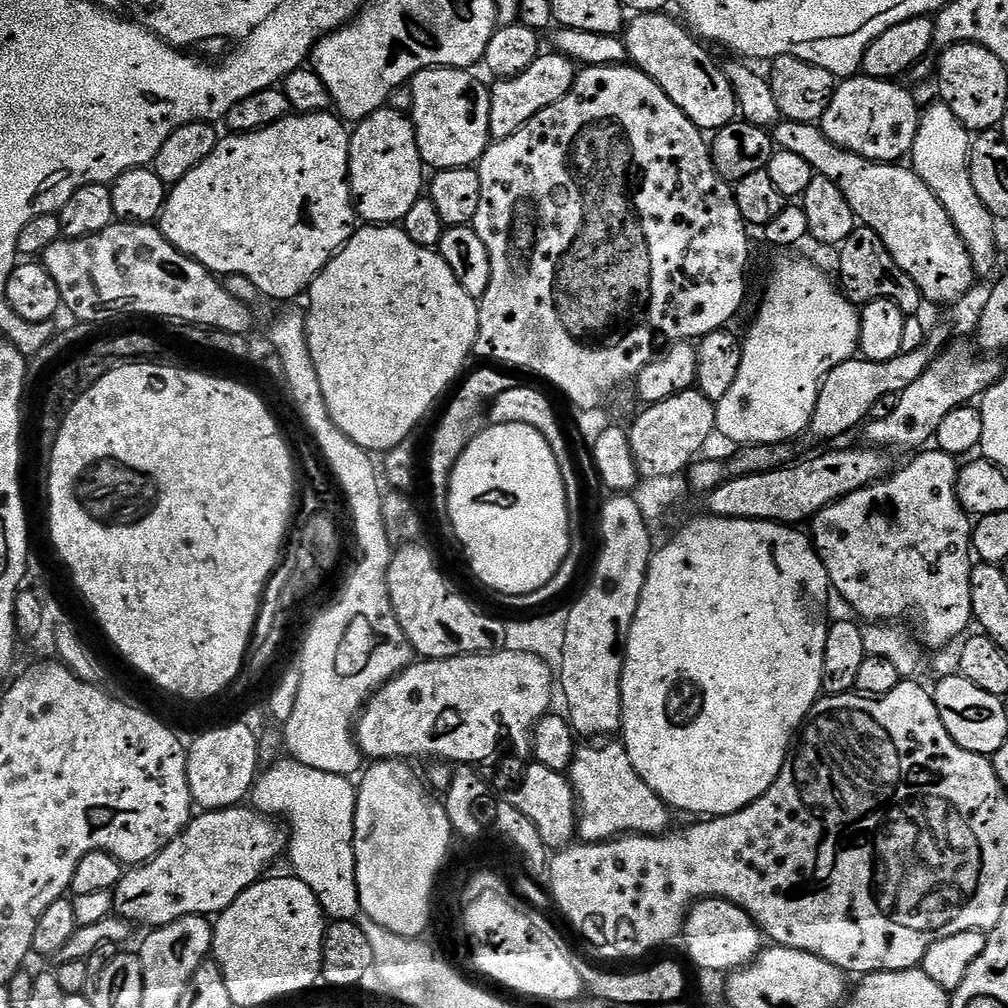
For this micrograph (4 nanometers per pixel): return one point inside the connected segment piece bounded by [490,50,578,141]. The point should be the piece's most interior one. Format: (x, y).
(513, 101)

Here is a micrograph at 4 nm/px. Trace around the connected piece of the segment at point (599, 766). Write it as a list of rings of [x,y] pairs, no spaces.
[[[623,743],[601,744],[604,744],[601,748],[577,747],[572,757],[570,779],[572,789],[576,791],[579,839],[585,844],[602,844],[629,834],[658,836],[667,833],[670,809],[663,798],[642,782]]]

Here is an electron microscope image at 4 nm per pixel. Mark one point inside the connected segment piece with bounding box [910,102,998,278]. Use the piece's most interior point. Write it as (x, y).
(939, 156)

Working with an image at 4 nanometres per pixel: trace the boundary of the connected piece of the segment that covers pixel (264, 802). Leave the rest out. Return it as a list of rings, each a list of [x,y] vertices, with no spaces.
[[[280,758],[257,775],[250,793],[251,807],[265,817],[279,818],[290,829],[295,842],[289,843],[286,860],[288,856],[291,871],[314,890],[325,917],[332,920],[359,921],[362,916],[354,850],[356,790],[357,785],[342,774],[326,774],[326,770]]]

